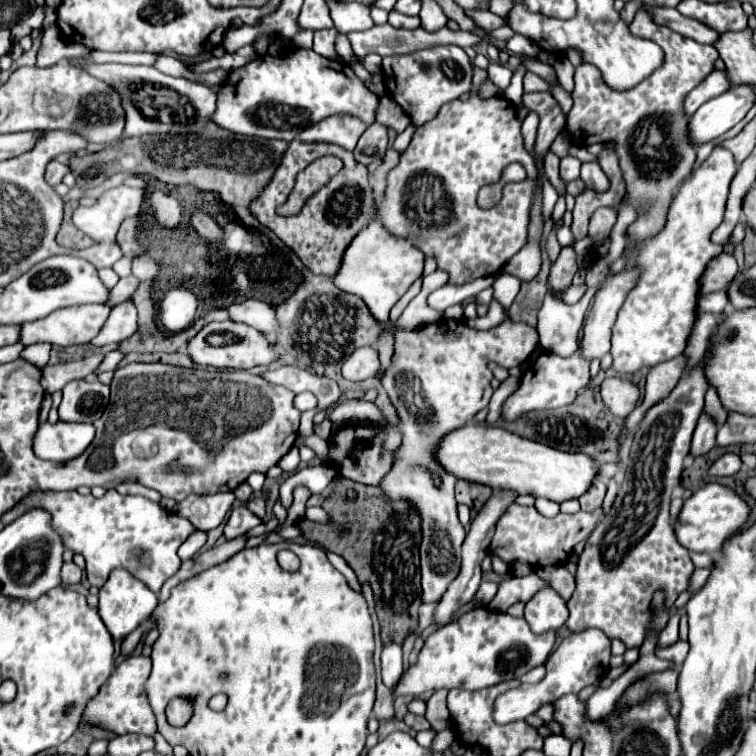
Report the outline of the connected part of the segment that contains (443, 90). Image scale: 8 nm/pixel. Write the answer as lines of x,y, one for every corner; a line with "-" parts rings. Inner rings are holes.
443,45
443,47
433,47
433,49
423,49
423,51
415,51
411,55
391,55
383,59
383,77
385,77
385,87
389,91
389,95
403,107
403,111
411,117
411,121
415,125
423,125
425,121
429,121
431,117
437,115
437,111
441,109
441,105
459,99
463,93
471,91
471,83
473,83
473,65
467,57
467,53
461,47
455,45
-
421,63
427,65
425,71
421,71

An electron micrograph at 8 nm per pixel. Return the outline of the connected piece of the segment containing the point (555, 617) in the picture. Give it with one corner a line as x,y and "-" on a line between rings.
543,589
525,605
525,619
535,633
557,631
567,621
567,605
565,601
551,589

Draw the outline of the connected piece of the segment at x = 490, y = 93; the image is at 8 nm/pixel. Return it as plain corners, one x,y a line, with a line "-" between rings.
487,77
481,85
479,85
479,97
481,99
489,99
489,97
501,97
501,89

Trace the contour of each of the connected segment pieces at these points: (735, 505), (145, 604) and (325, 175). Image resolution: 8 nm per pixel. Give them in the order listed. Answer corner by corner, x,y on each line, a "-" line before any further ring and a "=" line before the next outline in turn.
707,483
685,501
675,525
675,533
679,543
693,553
721,553
729,535
739,531
747,523
749,515
751,507
737,491
721,483
=
113,569
107,583
99,589
99,607
97,609
99,609
99,615
105,627
113,635
113,639
123,639
151,615
157,603
159,603
157,595
151,589
147,589
139,579
135,579
131,573
127,573
127,569
=
323,157
313,161
305,171
299,173
293,193
289,195
285,205
277,207
277,215
297,215
303,209
307,197
319,191
339,169
341,161
337,157

